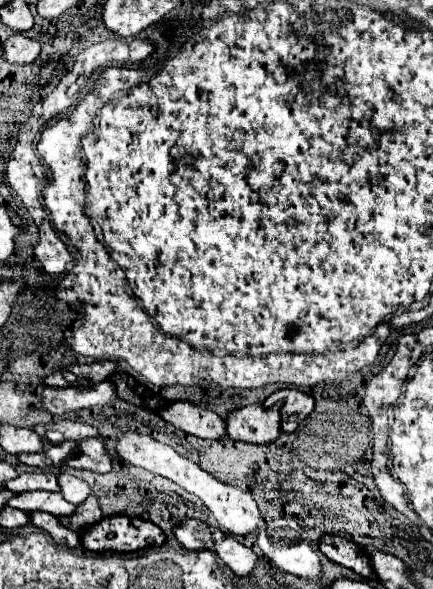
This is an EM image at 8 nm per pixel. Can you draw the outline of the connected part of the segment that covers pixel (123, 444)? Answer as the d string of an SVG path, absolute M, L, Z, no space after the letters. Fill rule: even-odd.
M121 432L117 436L117 442L115 442L115 452L125 464L133 464L133 466L145 468L153 474L159 474L163 478L169 478L175 484L179 484L181 488L185 488L187 492L201 498L201 502L211 510L211 514L215 516L219 526L225 528L227 532L243 536L243 534L255 532L259 528L261 514L259 514L257 504L255 504L255 500L249 492L219 482L209 472L205 472L199 464L195 464L195 462L183 458L181 454L177 454L171 446L161 444L161 442L153 440L151 436L143 436L143 434L137 434L137 432Z

